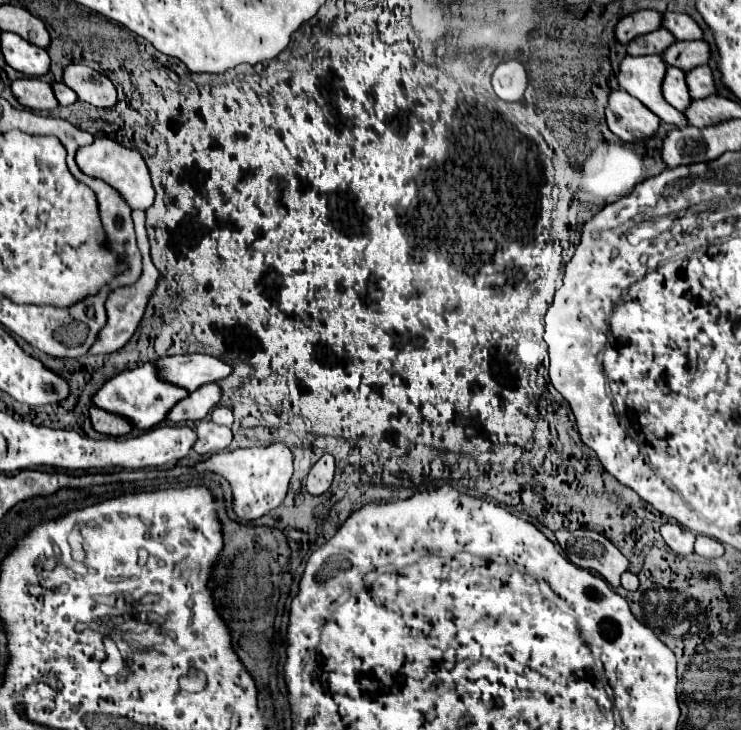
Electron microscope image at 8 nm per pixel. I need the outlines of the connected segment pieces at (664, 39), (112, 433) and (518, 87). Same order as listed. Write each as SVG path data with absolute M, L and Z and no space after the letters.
M657 29L657 31L653 31L653 33L635 37L635 39L627 45L627 53L629 53L629 55L659 55L659 53L663 53L673 41L675 41L675 37L673 37L667 29Z
M97 407L89 409L89 417L91 417L93 429L97 433L103 433L109 437L123 437L133 431L133 427L131 427L131 423L127 423L127 419L123 419L119 415L111 415L111 413L97 409Z
M515 59L499 63L499 67L493 73L493 89L497 97L501 97L503 101L519 101L527 85L529 79L527 79L525 65Z

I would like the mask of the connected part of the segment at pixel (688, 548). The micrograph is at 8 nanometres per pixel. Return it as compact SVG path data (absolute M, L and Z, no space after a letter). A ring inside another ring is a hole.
M665 523L661 527L661 535L665 539L665 543L681 557L685 555L691 555L693 553L693 543L695 543L695 535L681 527L681 525L675 525L675 523Z

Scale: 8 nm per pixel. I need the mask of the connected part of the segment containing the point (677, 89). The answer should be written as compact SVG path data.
M667 67L661 91L663 91L665 101L671 107L675 107L677 111L687 109L687 105L691 103L689 89L687 89L687 83L685 83L685 73L679 71L679 69L675 69L675 67Z

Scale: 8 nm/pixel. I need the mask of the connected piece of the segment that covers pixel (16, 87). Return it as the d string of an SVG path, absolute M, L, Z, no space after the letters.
M15 79L11 91L25 109L55 109L59 105L51 85L39 79Z

